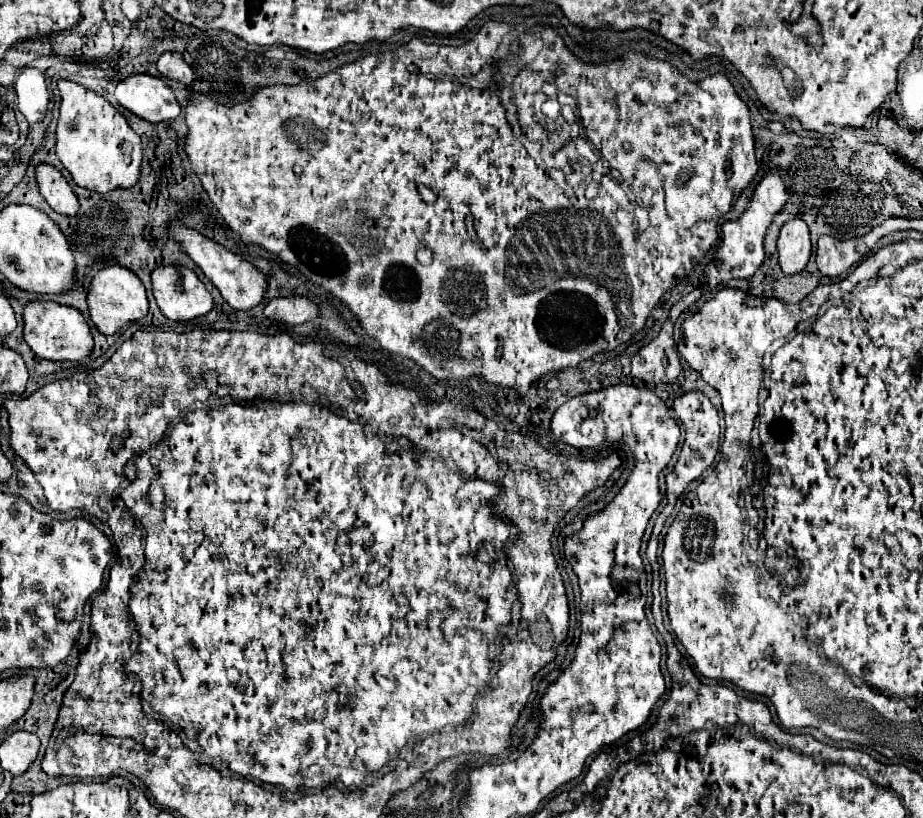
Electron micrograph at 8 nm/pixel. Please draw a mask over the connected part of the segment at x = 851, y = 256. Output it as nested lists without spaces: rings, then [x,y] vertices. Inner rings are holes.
[[[884,225],[872,229],[868,235],[858,239],[840,241],[834,237],[820,237],[816,249],[816,263],[822,275],[838,277],[840,273],[848,271],[854,263],[862,261],[866,253],[876,245],[876,241],[886,233]]]

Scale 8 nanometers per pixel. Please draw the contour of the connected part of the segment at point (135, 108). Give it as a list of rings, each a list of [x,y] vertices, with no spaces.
[[[146,73],[124,77],[118,81],[114,95],[124,109],[152,123],[170,121],[180,115],[180,105],[162,77]]]

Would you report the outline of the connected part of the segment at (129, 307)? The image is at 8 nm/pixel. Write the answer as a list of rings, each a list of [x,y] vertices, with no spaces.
[[[114,265],[114,267],[108,267],[108,269],[100,269],[100,273],[96,273],[96,277],[90,283],[90,291],[88,291],[88,313],[90,313],[92,323],[96,325],[96,329],[102,335],[112,335],[124,323],[146,317],[146,313],[148,313],[146,289],[144,289],[142,281],[136,277],[136,273],[132,273],[126,267]]]

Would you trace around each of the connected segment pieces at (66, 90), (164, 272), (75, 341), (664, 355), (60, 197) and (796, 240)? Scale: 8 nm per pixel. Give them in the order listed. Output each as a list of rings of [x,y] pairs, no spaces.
[[[60,79],[58,91],[62,103],[56,125],[56,155],[72,175],[74,183],[98,193],[136,185],[142,161],[142,143],[126,123],[124,115],[114,109],[102,95],[74,81]]]
[[[180,265],[156,267],[152,271],[152,293],[170,321],[192,321],[212,309],[212,295],[192,269]]]
[[[30,301],[24,305],[24,341],[30,349],[42,357],[52,361],[80,361],[84,359],[92,347],[92,335],[82,313],[68,305],[58,305],[52,301]]]
[[[694,289],[687,296],[676,303],[670,311],[670,319],[662,327],[660,335],[646,347],[642,347],[632,357],[632,373],[634,379],[650,385],[674,385],[678,383],[678,377],[682,375],[682,363],[674,349],[672,329],[676,319],[688,309],[692,303],[696,303],[702,296],[700,289]]]
[[[38,165],[36,167],[36,183],[38,189],[42,193],[42,197],[46,199],[46,203],[62,215],[76,215],[78,211],[78,199],[74,195],[74,191],[70,189],[68,181],[62,177],[62,173],[52,167],[52,165]]]
[[[800,219],[788,221],[780,229],[780,237],[778,237],[778,259],[782,271],[788,275],[800,273],[810,259],[810,251],[812,245],[810,245],[808,225]]]

